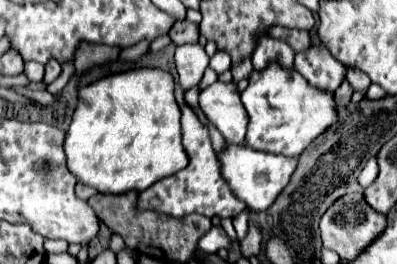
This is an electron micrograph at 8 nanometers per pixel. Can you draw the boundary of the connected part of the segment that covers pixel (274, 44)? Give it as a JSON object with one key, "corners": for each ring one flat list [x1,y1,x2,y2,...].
{"corners":[[260,35,252,51,254,69,264,69,266,61,272,61,272,57,276,57,276,61,284,61,284,65,294,65,294,49,286,41]]}

